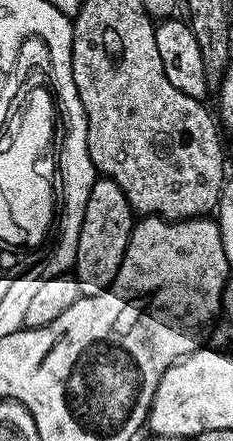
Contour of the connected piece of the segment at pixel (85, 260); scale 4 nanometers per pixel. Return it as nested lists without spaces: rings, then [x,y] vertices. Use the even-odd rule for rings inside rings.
[[[96,177],[89,200],[83,204],[85,216],[81,220],[81,232],[77,236],[77,252],[73,273],[84,296],[105,292],[117,280],[121,260],[131,242],[131,230],[137,221],[125,192],[117,188],[111,178]]]

